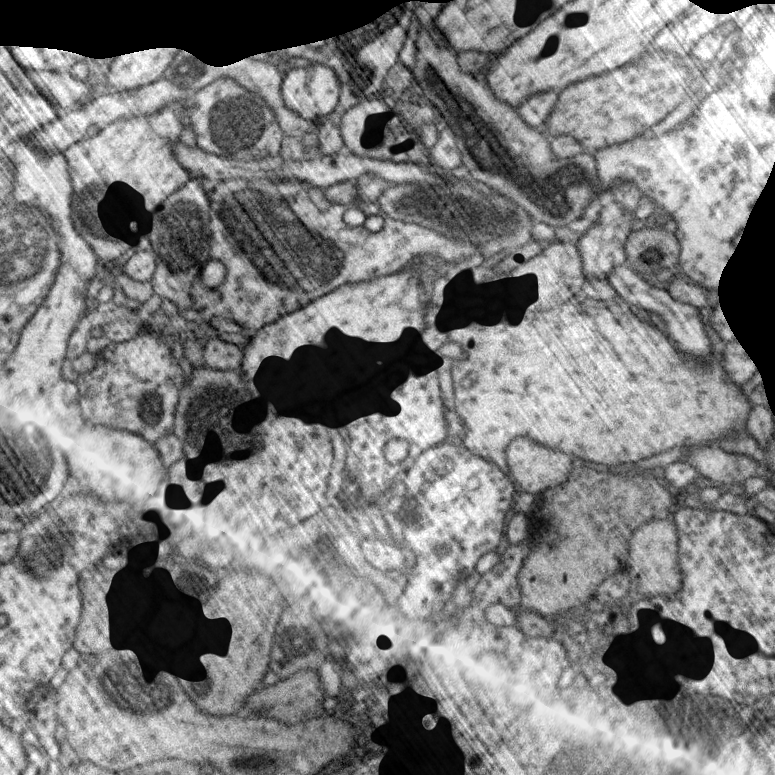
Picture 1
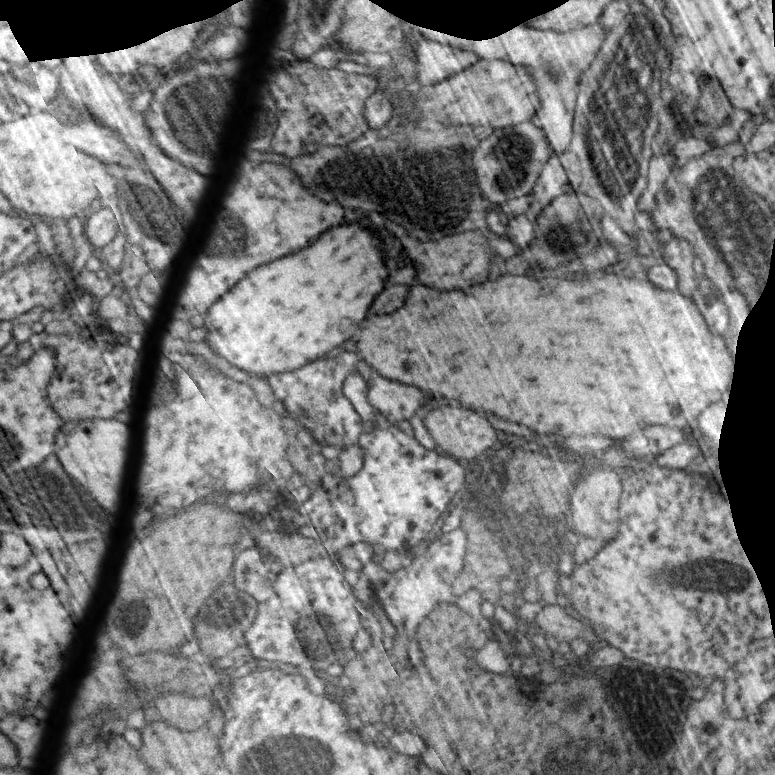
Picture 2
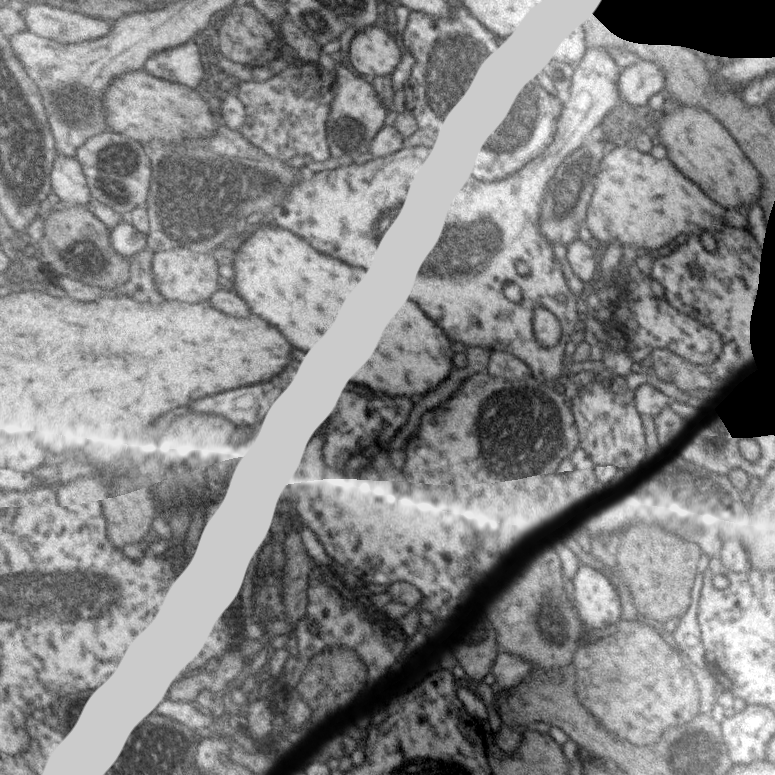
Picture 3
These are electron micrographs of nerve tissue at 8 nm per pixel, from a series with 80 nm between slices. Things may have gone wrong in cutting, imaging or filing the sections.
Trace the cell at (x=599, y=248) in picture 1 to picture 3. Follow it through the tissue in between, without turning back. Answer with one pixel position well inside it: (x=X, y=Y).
(x=68, y=182)

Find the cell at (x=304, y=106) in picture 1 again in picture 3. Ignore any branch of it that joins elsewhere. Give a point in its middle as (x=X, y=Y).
(x=373, y=52)

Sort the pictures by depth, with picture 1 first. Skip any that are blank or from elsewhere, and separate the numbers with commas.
1, 2, 3

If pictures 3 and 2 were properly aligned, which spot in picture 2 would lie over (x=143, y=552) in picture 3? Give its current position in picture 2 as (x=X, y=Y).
(x=582, y=541)

